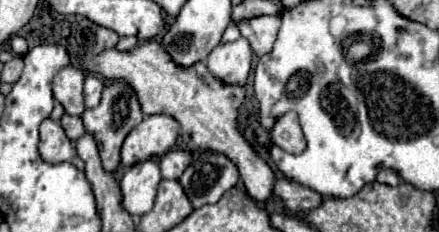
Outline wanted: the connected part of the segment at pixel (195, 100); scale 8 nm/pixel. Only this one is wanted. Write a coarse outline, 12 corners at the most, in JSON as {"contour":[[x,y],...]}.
{"contour":[[156,40],[84,60],[128,82],[188,150],[228,156],[254,200],[276,176],[238,128],[246,86],[176,64]]}

